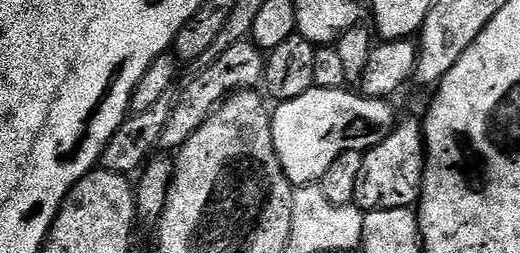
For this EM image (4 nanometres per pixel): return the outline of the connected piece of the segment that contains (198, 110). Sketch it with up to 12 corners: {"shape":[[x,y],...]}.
{"shape":[[234,43],[186,82],[160,146],[178,151],[233,93],[263,81],[265,53]]}

